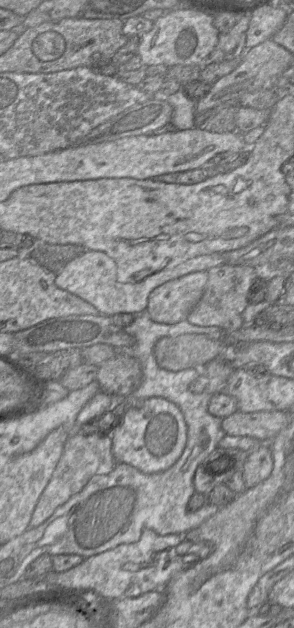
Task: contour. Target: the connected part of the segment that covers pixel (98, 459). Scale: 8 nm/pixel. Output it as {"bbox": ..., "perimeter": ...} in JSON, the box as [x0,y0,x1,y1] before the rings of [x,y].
{"bbox":[29,431,117,529],"perimeter":[[[80,431],[68,436],[61,457],[33,511],[29,529],[45,522],[62,504],[80,492],[95,475],[107,475],[117,464],[112,453],[112,438],[98,434],[84,435]]]}

